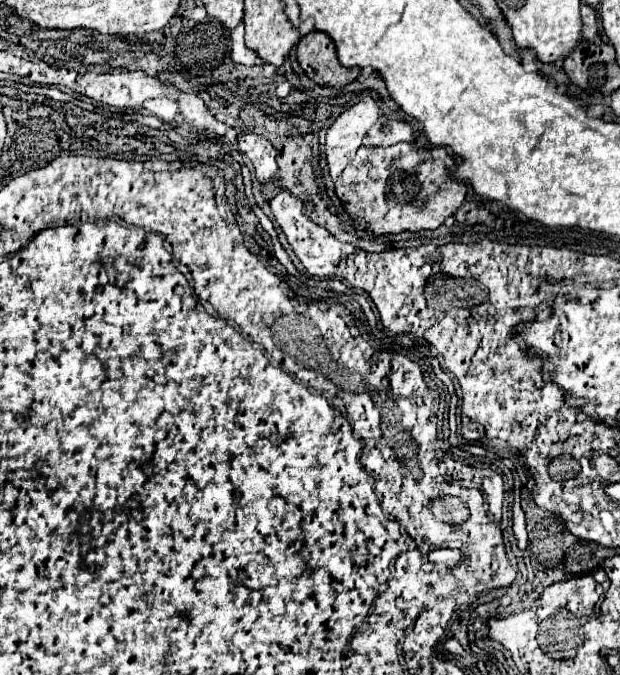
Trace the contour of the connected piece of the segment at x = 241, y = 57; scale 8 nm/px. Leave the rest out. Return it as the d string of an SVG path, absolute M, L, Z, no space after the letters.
M242 23L236 29L232 29L230 37L232 37L232 53L230 53L232 59L240 65L248 65L248 67L256 65L258 55L252 49L246 47L246 43L244 43L244 25Z

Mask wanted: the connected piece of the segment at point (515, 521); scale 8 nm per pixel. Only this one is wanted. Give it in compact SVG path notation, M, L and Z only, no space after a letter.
M513 491L514 502L512 506L512 527L514 527L514 535L518 539L518 547L520 551L526 551L528 547L528 534L526 530L526 517L521 507L520 491Z

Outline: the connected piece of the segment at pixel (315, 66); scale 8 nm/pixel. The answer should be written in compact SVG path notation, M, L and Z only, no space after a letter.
M322 31L304 35L298 43L298 63L312 81L328 87L342 87L358 77L358 67L344 67L338 61L334 41Z

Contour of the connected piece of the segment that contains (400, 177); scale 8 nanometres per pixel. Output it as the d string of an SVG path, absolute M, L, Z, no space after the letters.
M410 143L386 149L362 145L336 179L336 195L352 215L356 229L370 229L374 235L438 229L466 197L466 185L454 179L452 169L454 159L440 147L428 151Z

